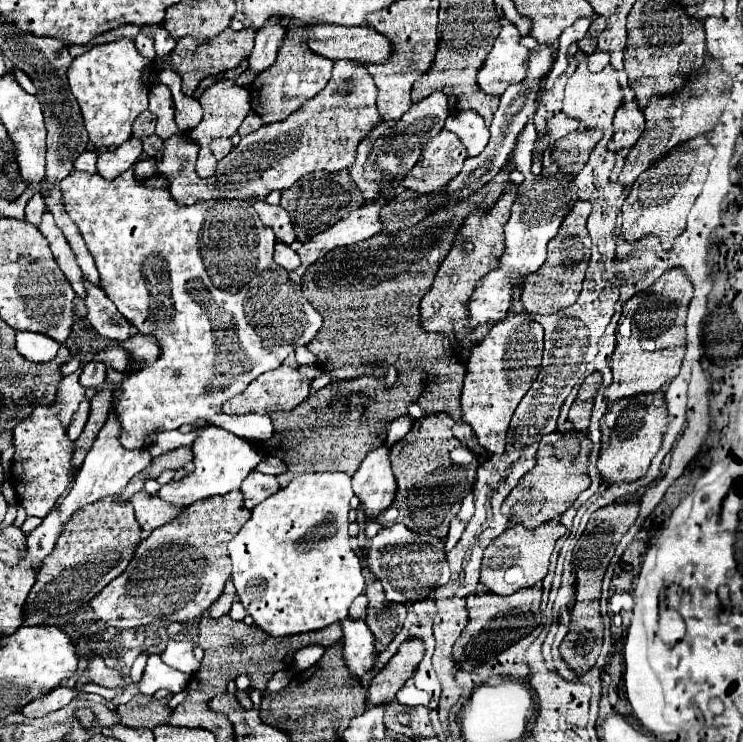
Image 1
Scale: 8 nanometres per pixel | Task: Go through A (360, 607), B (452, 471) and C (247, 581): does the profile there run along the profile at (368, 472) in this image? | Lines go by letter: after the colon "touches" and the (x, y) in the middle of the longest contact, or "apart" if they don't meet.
A: apart
B: touches (394, 475)
C: touches (351, 486)

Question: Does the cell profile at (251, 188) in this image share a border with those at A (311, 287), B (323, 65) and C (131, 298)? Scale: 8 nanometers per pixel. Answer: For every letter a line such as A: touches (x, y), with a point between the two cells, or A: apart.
A: apart
B: touches (305, 102)
C: touches (205, 200)

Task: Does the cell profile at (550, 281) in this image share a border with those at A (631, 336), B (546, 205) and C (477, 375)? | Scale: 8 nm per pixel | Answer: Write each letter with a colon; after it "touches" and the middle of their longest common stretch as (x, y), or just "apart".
A: apart
B: touches (549, 242)
C: touches (526, 310)

